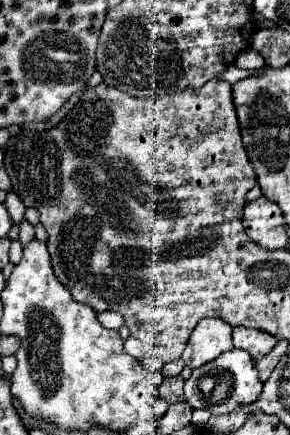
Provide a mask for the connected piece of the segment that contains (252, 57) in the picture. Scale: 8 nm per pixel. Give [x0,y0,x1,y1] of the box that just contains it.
[234,49,264,69]

